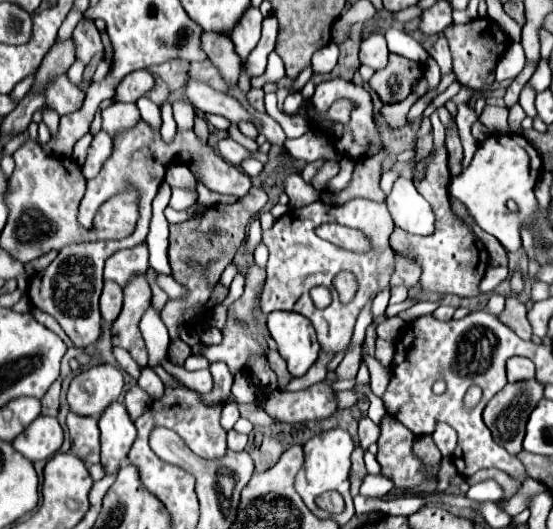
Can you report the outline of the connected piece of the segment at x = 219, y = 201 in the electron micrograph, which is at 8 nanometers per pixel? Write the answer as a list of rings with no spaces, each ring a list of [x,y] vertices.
[[[203,185],[197,187],[197,193],[199,193],[199,203],[207,205],[207,207],[213,207],[213,205],[233,205],[237,203],[239,199],[237,197],[231,197],[231,195],[219,195],[219,193],[213,193],[209,189],[205,189]]]

